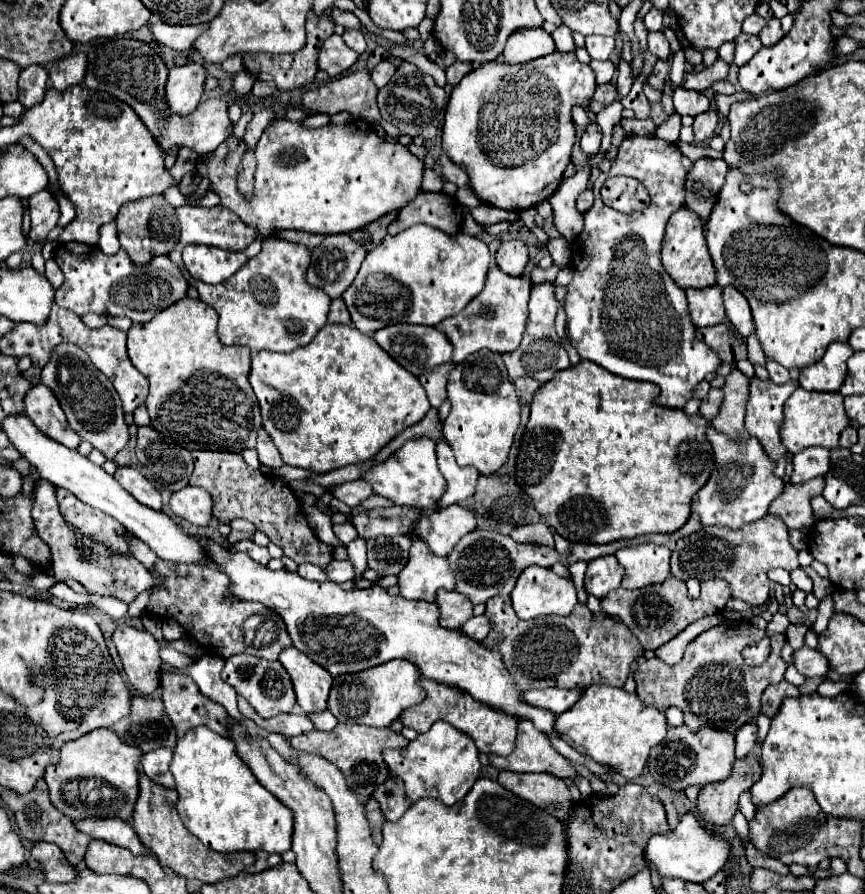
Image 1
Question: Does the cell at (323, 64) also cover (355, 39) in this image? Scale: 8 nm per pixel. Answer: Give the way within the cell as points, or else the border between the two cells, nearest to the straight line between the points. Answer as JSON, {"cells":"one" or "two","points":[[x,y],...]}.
{"cells":"two","points":[[340,32],[340,35],[344,39],[344,42],[348,45],[348,48],[351,48],[352,50],[354,50],[354,52],[357,52],[359,55]]}

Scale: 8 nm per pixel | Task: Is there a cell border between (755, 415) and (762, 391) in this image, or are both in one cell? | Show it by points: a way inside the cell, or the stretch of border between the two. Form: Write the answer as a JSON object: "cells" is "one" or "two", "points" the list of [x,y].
{"cells":"one","points":[[759,403]]}

